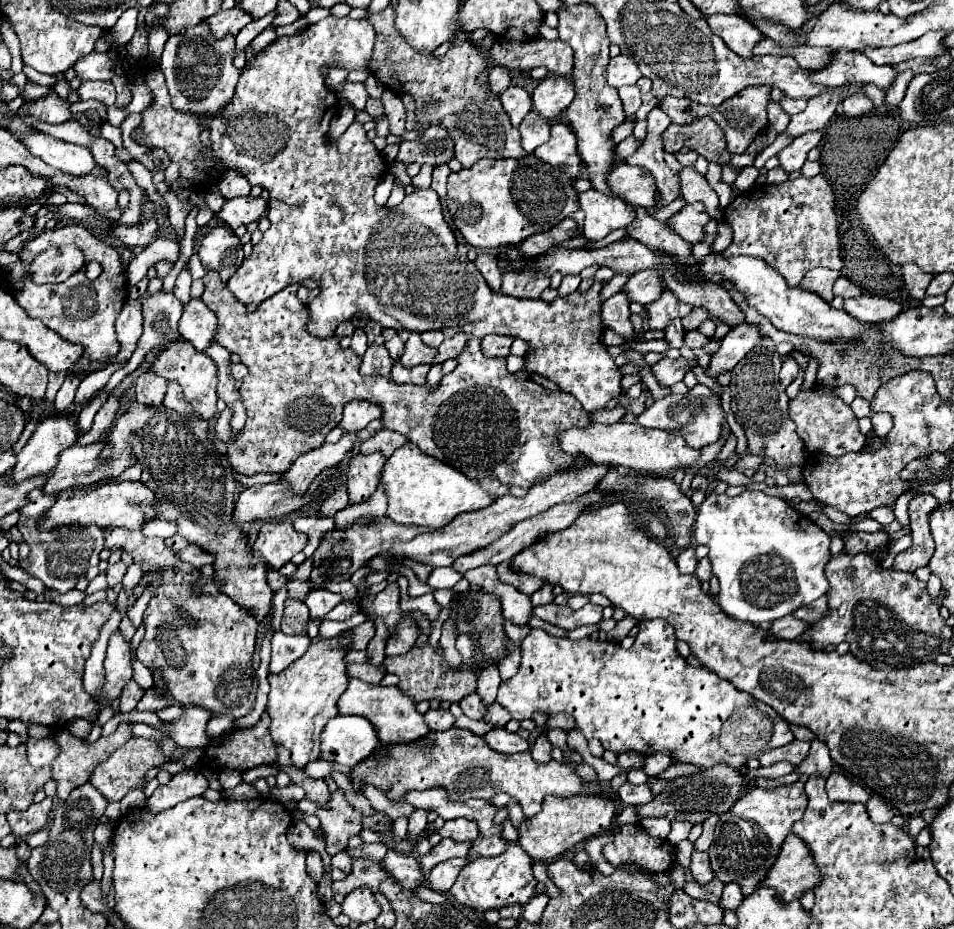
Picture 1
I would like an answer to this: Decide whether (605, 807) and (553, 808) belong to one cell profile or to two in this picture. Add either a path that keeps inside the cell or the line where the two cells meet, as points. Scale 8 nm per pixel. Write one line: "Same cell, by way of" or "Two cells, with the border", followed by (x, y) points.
Same cell, by way of (579, 813)

